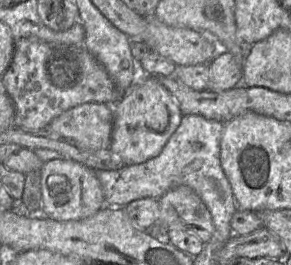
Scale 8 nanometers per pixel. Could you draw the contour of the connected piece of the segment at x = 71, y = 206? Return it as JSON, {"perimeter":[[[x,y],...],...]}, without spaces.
{"perimeter":[[[54,159],[44,162],[40,173],[43,216],[56,221],[82,220],[105,206],[103,190],[95,170],[72,159]]]}

